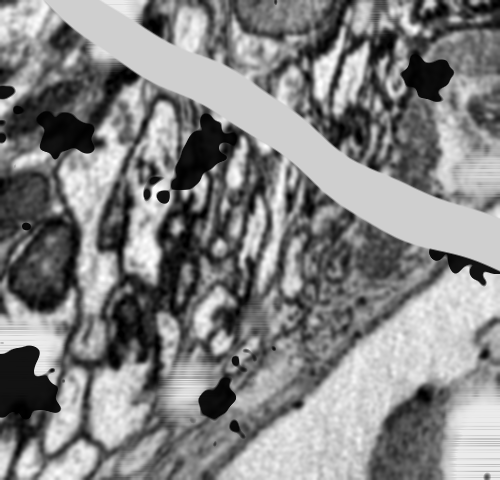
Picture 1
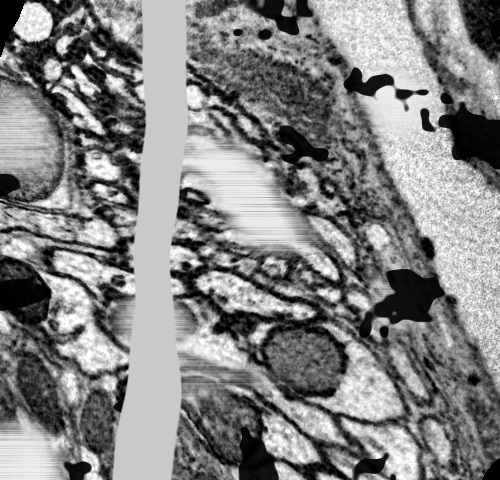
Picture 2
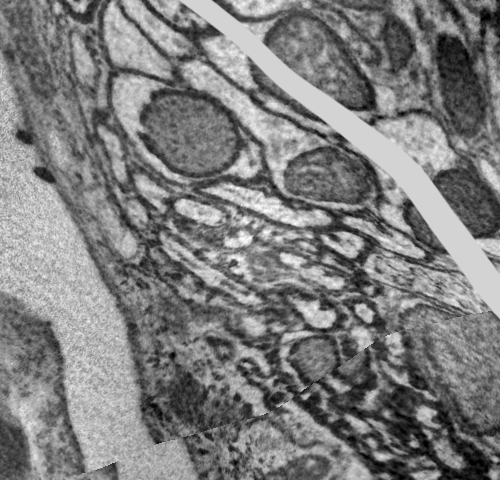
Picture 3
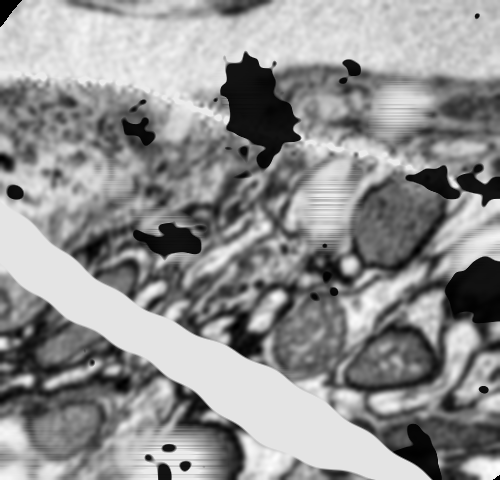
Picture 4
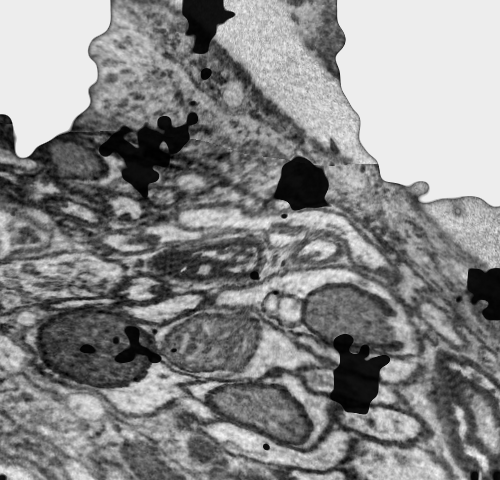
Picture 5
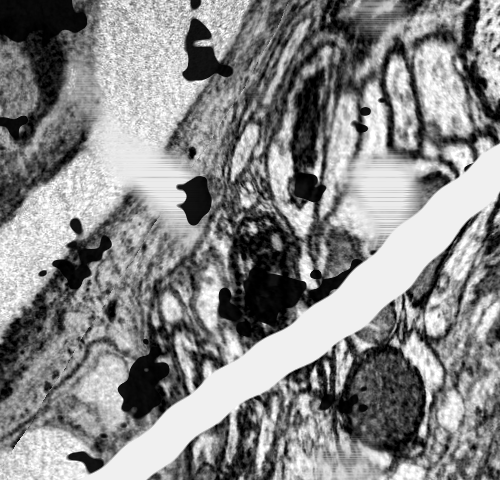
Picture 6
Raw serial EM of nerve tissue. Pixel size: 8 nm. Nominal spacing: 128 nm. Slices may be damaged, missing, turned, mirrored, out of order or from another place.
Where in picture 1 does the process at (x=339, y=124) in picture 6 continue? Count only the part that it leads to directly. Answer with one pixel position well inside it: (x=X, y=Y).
(x=69, y=466)

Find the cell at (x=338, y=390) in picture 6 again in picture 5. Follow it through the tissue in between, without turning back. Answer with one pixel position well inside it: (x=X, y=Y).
(x=157, y=312)

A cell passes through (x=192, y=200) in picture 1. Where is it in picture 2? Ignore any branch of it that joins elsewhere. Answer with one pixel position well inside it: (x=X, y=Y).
(x=180, y=258)

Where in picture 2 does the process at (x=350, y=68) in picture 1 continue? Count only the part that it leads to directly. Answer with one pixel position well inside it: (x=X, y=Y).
(x=91, y=90)

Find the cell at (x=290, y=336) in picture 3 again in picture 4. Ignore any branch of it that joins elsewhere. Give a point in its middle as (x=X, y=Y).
(x=141, y=257)

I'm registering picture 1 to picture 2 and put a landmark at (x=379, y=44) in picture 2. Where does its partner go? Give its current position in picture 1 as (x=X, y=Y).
(x=461, y=294)

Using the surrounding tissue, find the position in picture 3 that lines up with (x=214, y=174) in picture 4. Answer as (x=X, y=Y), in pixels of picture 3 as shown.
(x=200, y=325)

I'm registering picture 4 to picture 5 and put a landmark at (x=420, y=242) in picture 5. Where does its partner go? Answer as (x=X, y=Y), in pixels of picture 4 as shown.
(x=362, y=101)

